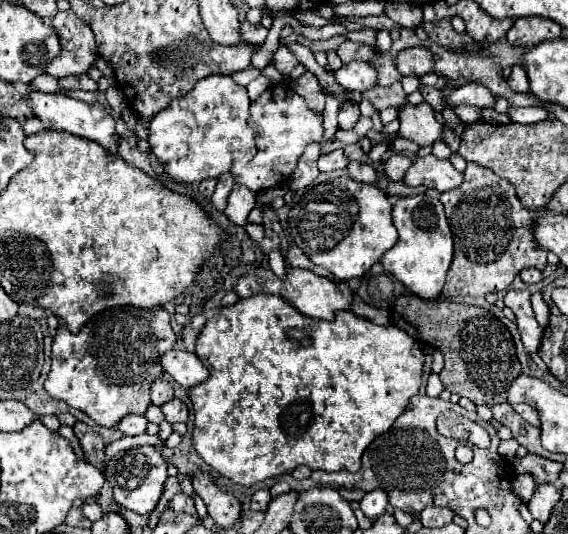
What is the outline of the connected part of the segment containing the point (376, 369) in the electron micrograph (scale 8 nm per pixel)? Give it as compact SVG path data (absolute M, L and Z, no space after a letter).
M257 294L257 296L251 296L251 298L241 298L233 306L223 308L221 313L214 318L214 321L209 320L203 326L203 330L199 332L197 344L195 344L195 354L207 366L209 378L203 384L197 384L195 388L187 390L187 396L189 396L189 400L193 404L193 410L195 410L195 428L193 428L193 436L191 436L193 438L193 448L221 476L225 476L231 482L241 484L241 486L253 486L253 484L263 482L267 478L281 476L285 472L293 472L301 464L309 466L311 470L357 472L361 468L361 454L365 452L365 448L377 436L381 436L383 432L387 432L391 428L391 424L405 410L409 398L419 392L423 362L425 362L425 356L423 356L419 344L415 342L415 338L411 338L407 332L399 330L393 324L379 326L379 324L373 324L365 318L355 316L349 310L337 310L333 320L303 318L303 314L299 314L297 310L291 310L291 306L287 306L283 302L283 298L273 296L273 294Z

